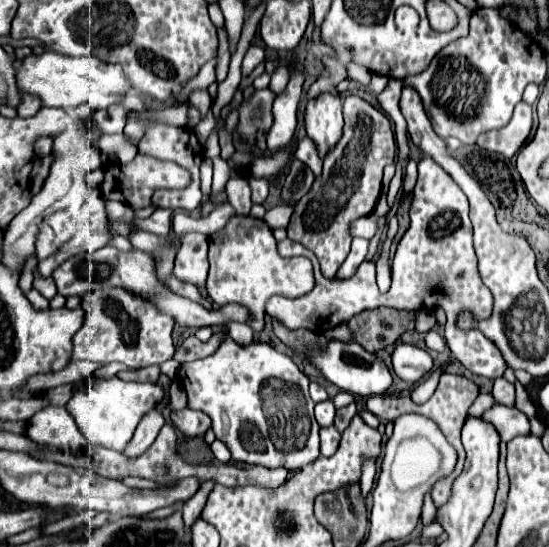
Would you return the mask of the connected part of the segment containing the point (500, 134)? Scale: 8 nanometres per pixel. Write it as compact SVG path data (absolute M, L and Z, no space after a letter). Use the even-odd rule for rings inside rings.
M521 101L517 105L509 125L481 134L477 140L477 145L485 151L501 153L510 159L517 153L517 149L525 143L525 139L529 137L531 123L533 123L531 121L531 107Z

